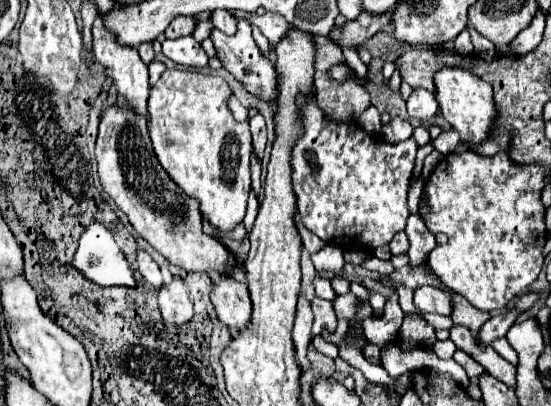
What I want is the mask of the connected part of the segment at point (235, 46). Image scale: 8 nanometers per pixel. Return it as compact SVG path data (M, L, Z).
M238 21L238 33L234 37L228 37L222 31L214 28L210 34L210 39L216 47L216 55L222 61L224 69L228 69L238 81L242 81L250 93L260 95L260 97L268 99L270 103L276 101L276 69L274 69L274 63L260 55L260 49L256 47L256 43L252 39L252 29L250 29L250 24L247 21Z

